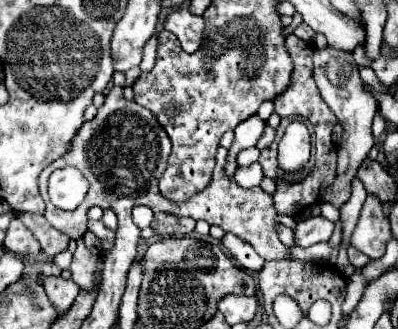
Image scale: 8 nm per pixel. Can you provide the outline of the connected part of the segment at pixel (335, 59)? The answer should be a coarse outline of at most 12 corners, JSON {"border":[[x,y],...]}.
{"border":[[313,47],[313,77],[343,125],[337,179],[341,207],[371,151],[377,101],[353,55]]}

